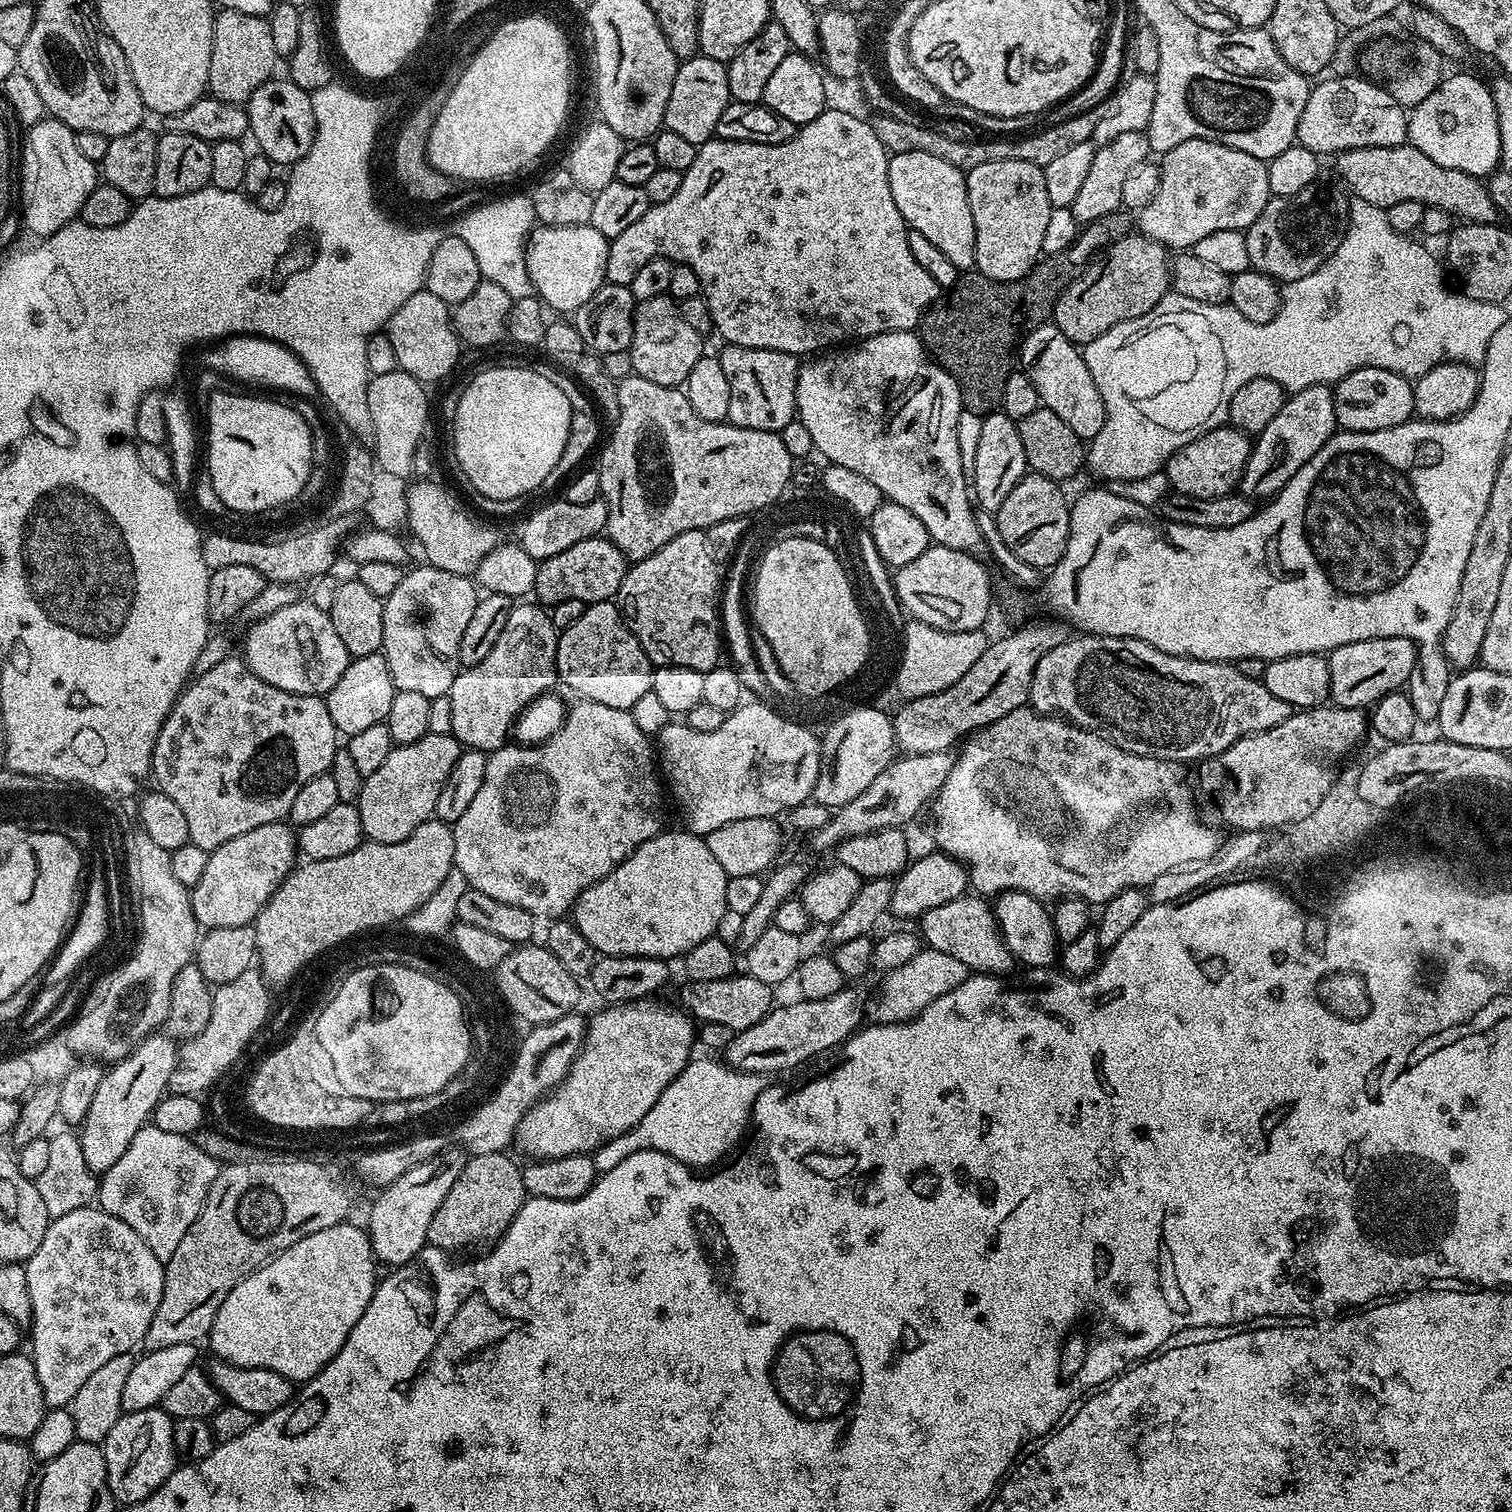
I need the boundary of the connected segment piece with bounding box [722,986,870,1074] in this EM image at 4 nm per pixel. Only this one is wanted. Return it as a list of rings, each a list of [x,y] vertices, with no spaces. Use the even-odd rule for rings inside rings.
[[[846,986],[838,992],[832,994],[830,998],[820,998],[818,1000],[806,1000],[796,998],[793,1004],[788,1004],[785,1008],[773,1007],[767,1016],[762,1018],[757,1025],[750,1026],[741,1032],[733,1035],[730,1046],[725,1048],[722,1056],[728,1067],[737,1068],[740,1072],[758,1072],[769,1074],[768,1072],[784,1072],[787,1068],[796,1068],[799,1064],[804,1064],[807,1060],[812,1060],[815,1056],[820,1056],[823,1052],[828,1052],[831,1048],[839,1049],[844,1041],[861,1027],[864,1018],[864,1007],[869,1007],[870,1000],[864,997],[864,992],[860,986]]]

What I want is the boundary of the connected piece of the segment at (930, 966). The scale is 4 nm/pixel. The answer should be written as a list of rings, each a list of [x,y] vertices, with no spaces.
[[[925,947],[914,954],[914,958],[906,962],[906,966],[898,966],[898,970],[883,977],[884,985],[880,988],[880,997],[874,1000],[875,1023],[900,1024],[904,1020],[914,1019],[922,1010],[926,1010],[926,1006],[930,1006],[930,1002],[954,990],[969,975],[970,969],[958,962],[958,958],[950,958],[950,954],[942,954],[942,950]]]

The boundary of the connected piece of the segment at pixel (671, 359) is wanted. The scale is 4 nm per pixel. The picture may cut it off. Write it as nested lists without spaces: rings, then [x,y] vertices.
[[[659,296],[637,303],[634,318],[634,338],[632,339],[633,373],[650,382],[658,382],[658,386],[680,388],[688,379],[690,370],[694,370],[694,362],[702,354],[700,348],[702,334],[692,329],[686,318],[680,316],[677,301],[671,296]]]

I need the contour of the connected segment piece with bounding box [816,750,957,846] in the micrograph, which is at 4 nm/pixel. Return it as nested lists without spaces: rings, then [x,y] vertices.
[[[949,750],[934,754],[904,754],[893,759],[888,768],[882,770],[882,774],[878,774],[862,794],[858,794],[858,798],[854,798],[854,802],[846,802],[846,806],[833,811],[830,822],[820,828],[820,836],[816,836],[816,840],[820,840],[820,844],[835,846],[850,836],[908,826],[923,808],[925,811],[935,800],[946,778],[950,778],[956,758],[957,753]]]

